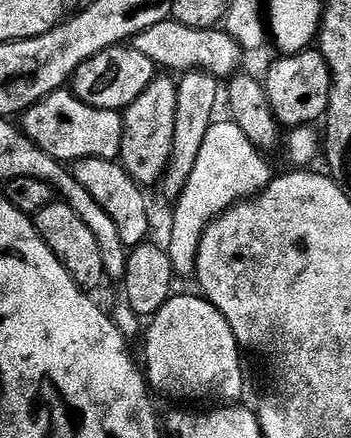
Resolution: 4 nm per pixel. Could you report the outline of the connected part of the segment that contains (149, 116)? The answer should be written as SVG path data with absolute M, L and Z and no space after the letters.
M154 76L151 84L123 112L123 144L119 159L126 172L142 188L150 188L162 181L171 160L175 140L175 112L177 111L177 82L169 76Z

